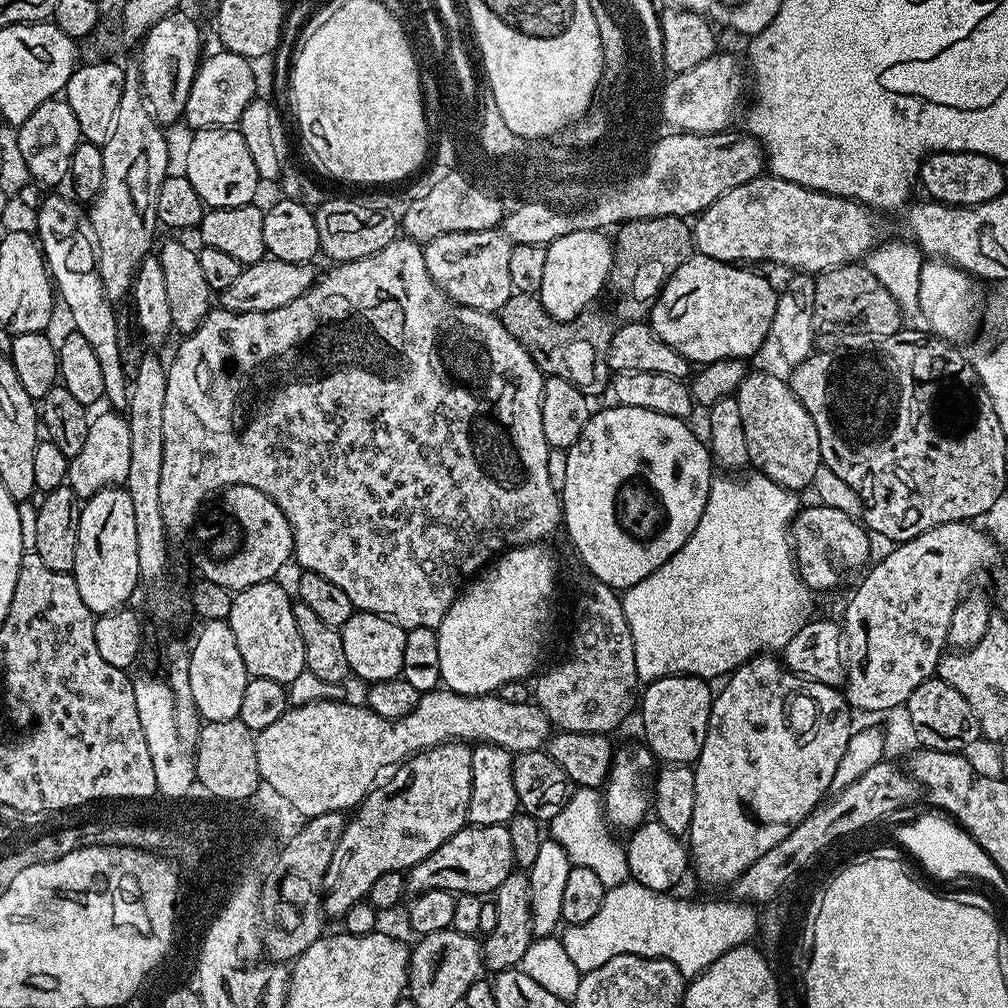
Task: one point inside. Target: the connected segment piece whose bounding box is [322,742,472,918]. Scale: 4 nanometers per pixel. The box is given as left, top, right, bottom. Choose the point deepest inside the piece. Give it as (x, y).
(426, 801)

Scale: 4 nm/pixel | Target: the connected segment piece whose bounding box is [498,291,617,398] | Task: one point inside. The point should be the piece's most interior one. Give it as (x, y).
(577, 349)

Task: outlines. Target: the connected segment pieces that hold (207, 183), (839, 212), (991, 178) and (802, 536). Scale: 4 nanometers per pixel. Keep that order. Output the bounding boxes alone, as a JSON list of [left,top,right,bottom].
[[183,127,262,208],[691,174,880,274],[918,152,1006,206],[790,502,872,594]]

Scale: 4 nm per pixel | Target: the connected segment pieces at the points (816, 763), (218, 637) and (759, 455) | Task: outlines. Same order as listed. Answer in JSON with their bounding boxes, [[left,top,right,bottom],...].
[[686,656,854,886],[188,620,249,722],[734,371,822,494]]

